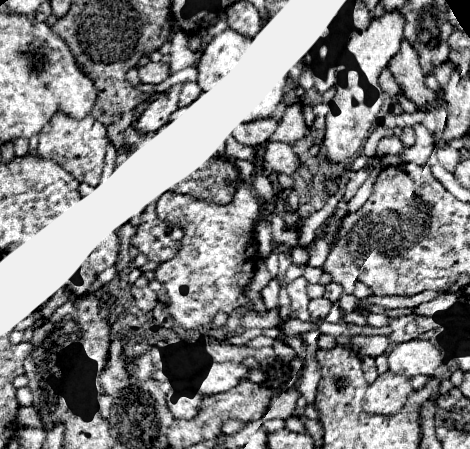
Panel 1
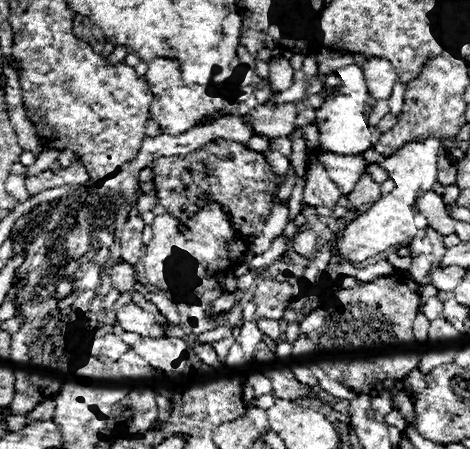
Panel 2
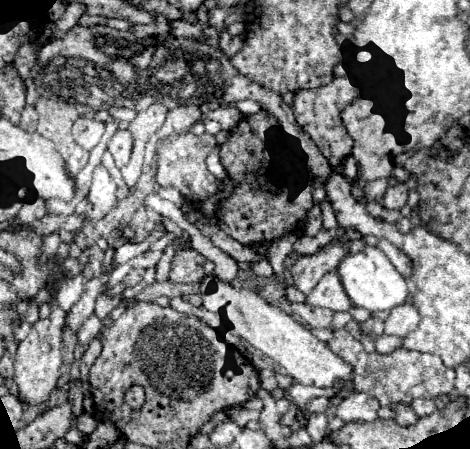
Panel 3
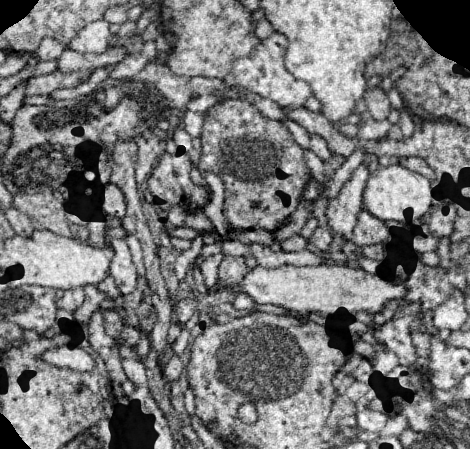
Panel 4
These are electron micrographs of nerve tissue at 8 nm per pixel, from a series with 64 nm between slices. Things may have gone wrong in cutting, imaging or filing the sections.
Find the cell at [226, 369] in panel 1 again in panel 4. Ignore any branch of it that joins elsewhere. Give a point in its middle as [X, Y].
[123, 272]

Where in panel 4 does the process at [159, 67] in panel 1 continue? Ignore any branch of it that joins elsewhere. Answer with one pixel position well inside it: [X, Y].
[379, 107]

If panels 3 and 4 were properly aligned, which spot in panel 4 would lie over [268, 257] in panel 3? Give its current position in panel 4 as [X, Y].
[296, 227]

